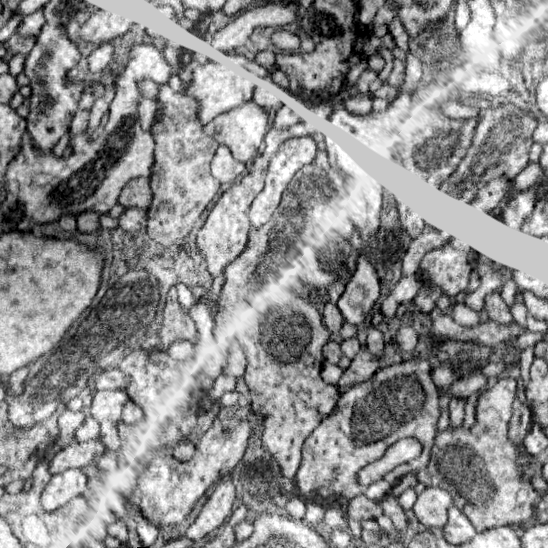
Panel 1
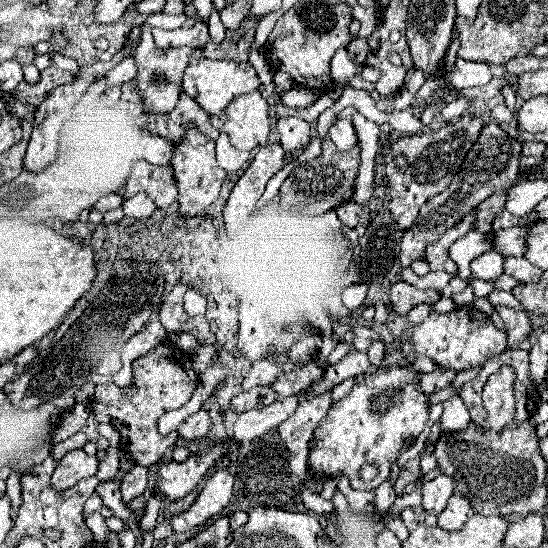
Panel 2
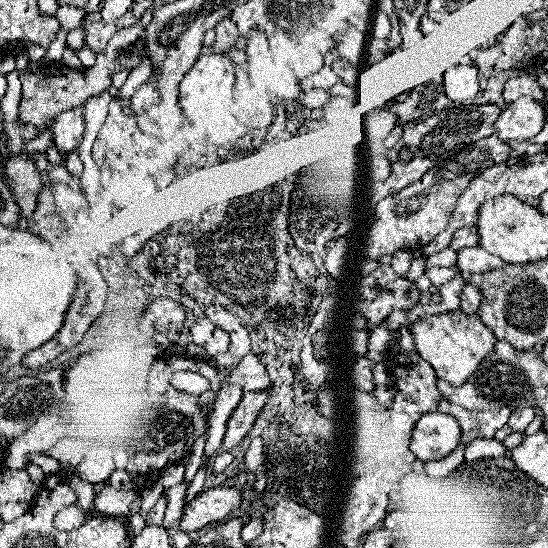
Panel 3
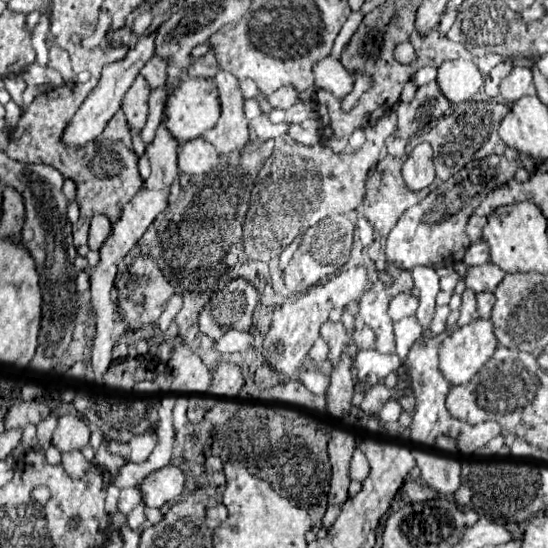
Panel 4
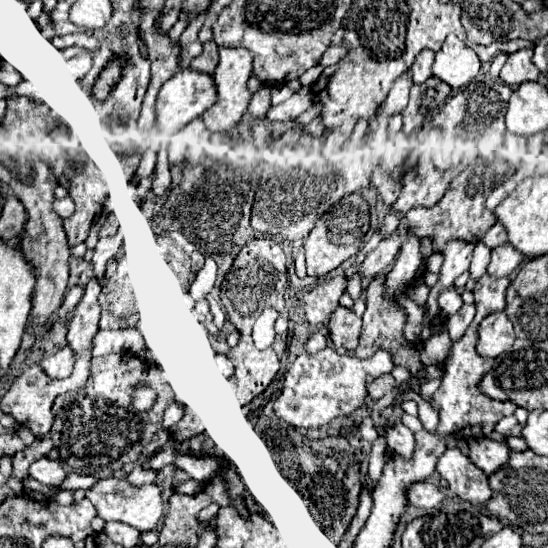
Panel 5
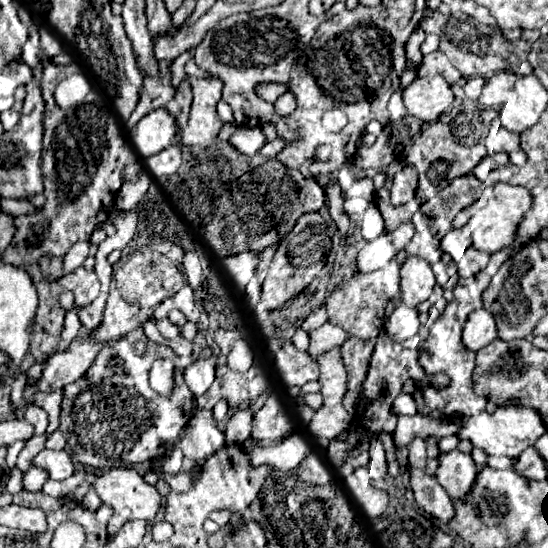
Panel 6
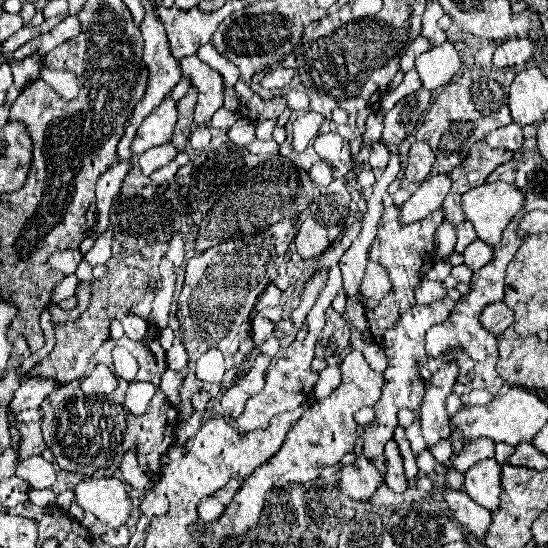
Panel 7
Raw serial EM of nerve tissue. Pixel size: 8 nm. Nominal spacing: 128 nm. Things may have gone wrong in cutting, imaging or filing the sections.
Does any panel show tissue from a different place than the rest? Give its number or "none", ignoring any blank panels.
none

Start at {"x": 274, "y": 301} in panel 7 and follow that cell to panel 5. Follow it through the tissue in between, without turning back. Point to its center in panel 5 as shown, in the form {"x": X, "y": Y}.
{"x": 339, "y": 235}

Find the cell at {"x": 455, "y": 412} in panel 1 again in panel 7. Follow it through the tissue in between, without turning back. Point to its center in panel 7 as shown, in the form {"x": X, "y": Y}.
{"x": 484, "y": 482}

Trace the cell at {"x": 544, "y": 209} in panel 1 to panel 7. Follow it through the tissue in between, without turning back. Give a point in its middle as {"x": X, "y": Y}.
{"x": 466, "y": 234}

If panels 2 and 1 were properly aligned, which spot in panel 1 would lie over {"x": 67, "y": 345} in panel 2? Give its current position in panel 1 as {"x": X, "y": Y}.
{"x": 56, "y": 362}

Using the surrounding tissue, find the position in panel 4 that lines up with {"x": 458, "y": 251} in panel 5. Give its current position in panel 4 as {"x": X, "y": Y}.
{"x": 435, "y": 267}

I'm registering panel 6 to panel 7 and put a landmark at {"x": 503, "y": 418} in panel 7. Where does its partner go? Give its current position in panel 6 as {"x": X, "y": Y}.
{"x": 487, "y": 428}

